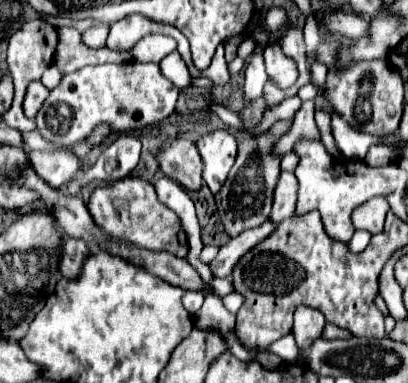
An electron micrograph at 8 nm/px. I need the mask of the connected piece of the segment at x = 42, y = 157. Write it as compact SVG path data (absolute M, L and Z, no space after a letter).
M42 150L30 152L30 162L34 164L38 156L38 168L34 168L52 188L60 188L62 182L68 182L76 176L76 170L82 168L82 162L72 150Z

